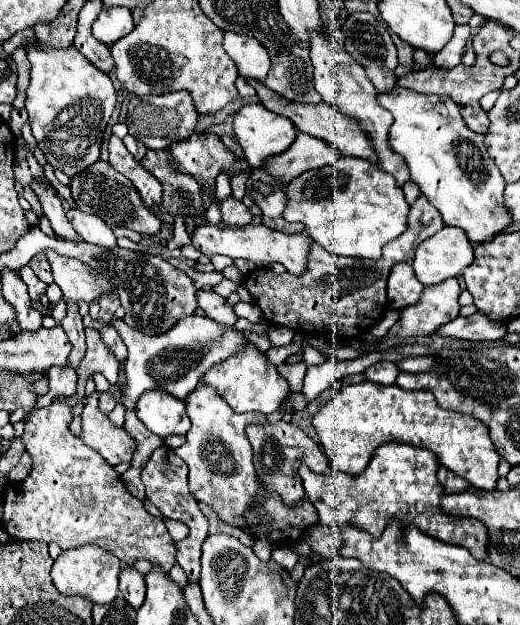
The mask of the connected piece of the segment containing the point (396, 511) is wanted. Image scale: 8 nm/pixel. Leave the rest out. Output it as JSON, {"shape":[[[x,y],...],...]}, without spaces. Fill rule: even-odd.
{"shape":[[[389,442],[375,450],[373,460],[363,474],[327,476],[315,474],[307,466],[301,466],[299,476],[303,480],[307,500],[311,500],[323,524],[337,528],[341,528],[343,524],[355,524],[357,528],[363,528],[371,536],[379,538],[389,520],[395,518],[401,526],[413,524],[427,536],[447,544],[463,546],[477,560],[487,562],[487,528],[483,528],[479,520],[452,514],[447,516],[441,512],[440,501],[444,490],[437,480],[437,470],[439,460],[431,450]]]}

